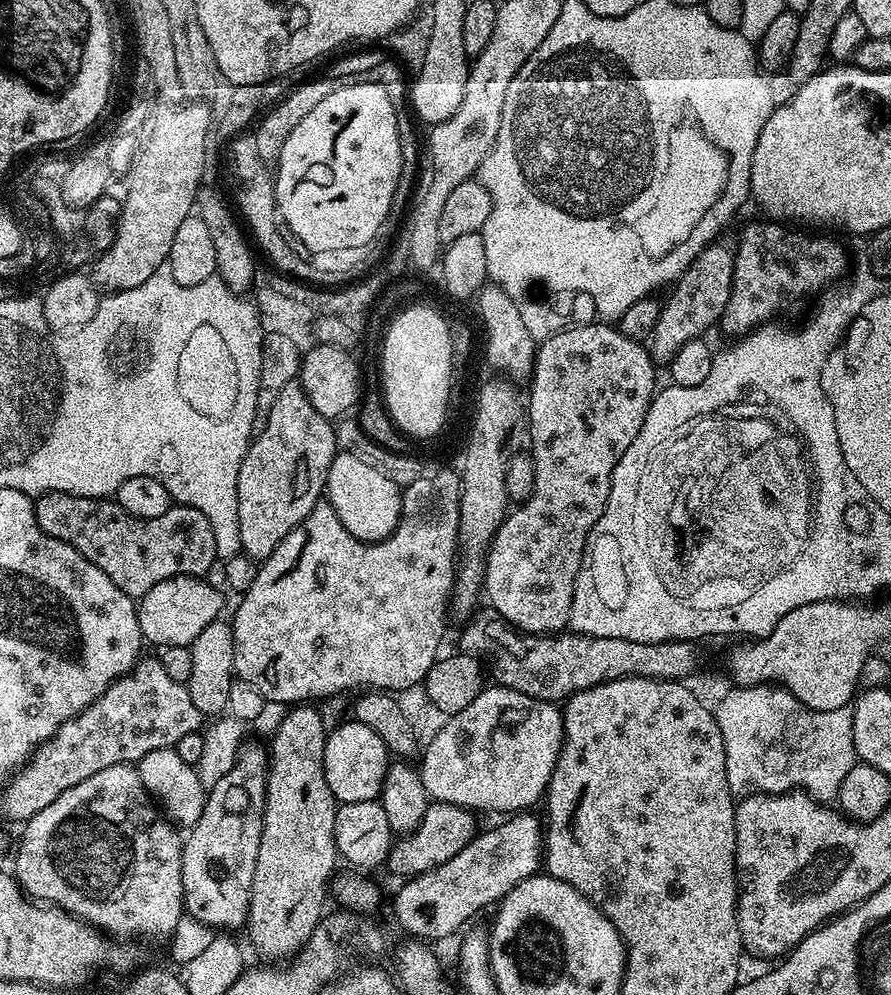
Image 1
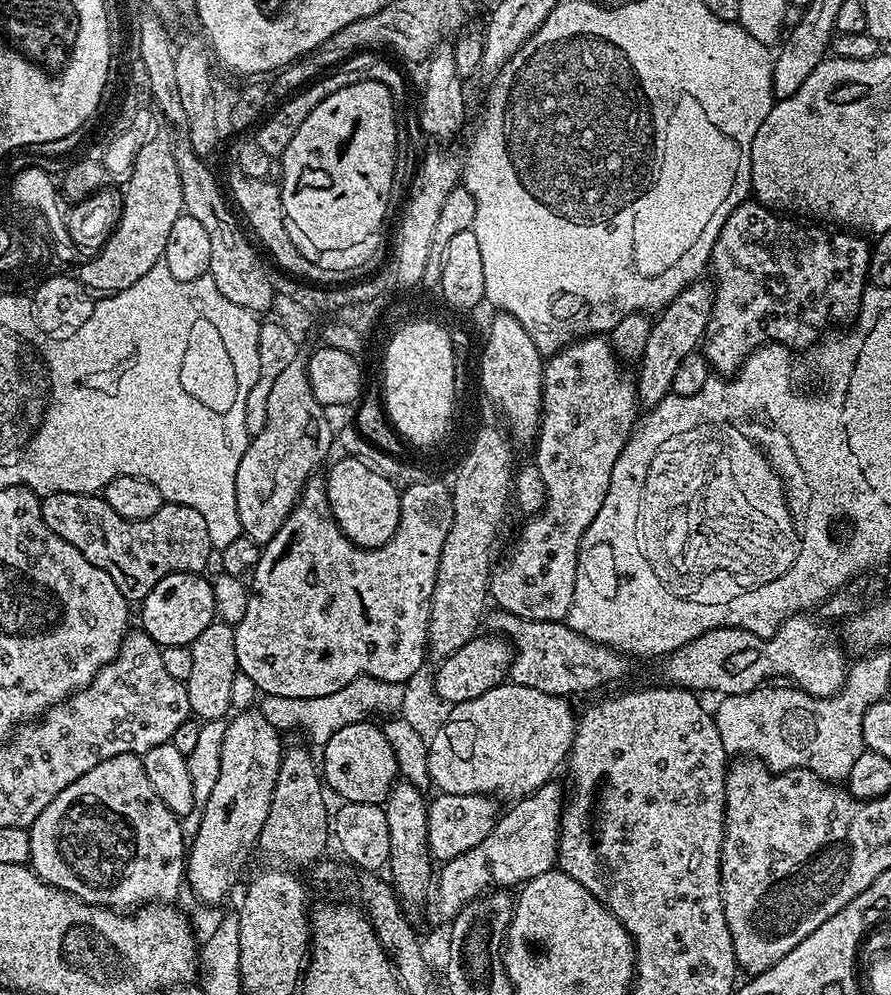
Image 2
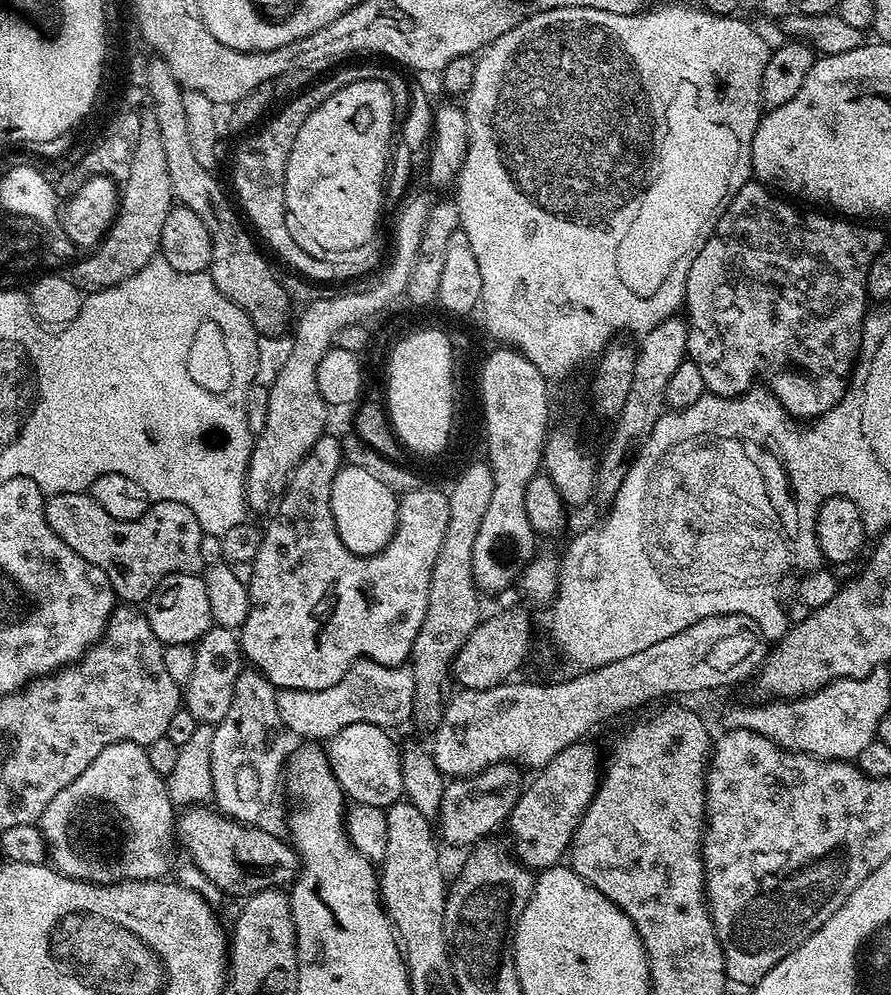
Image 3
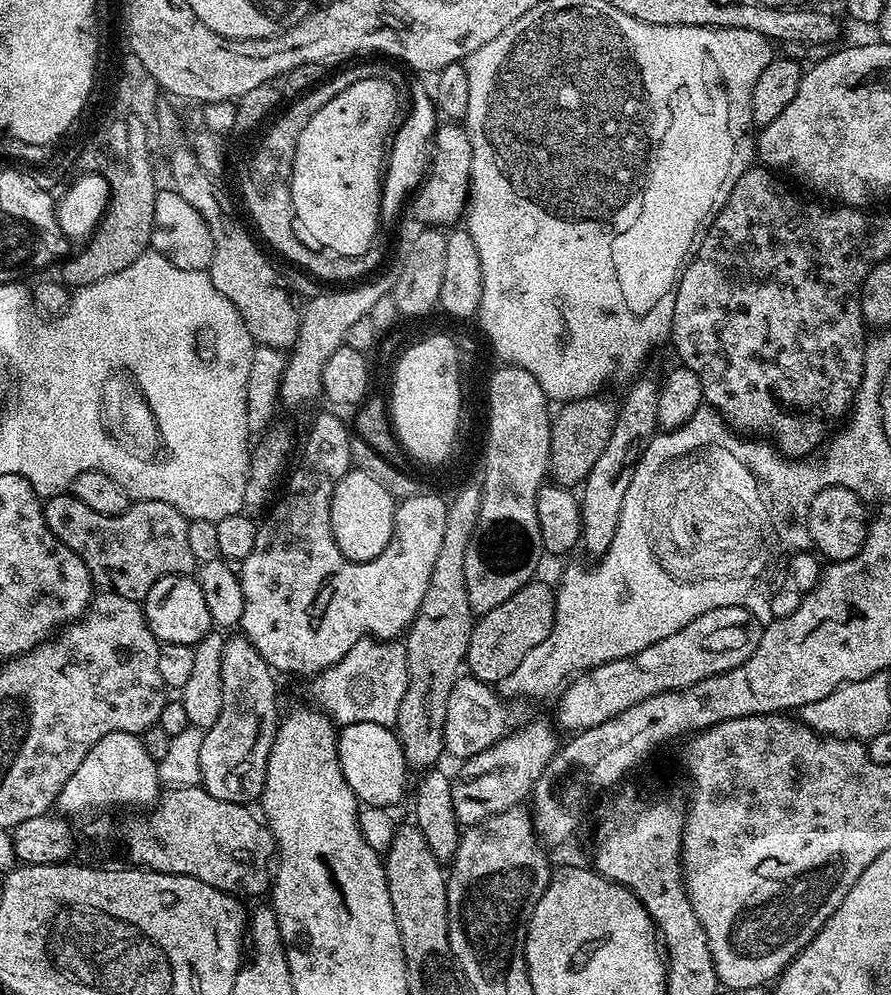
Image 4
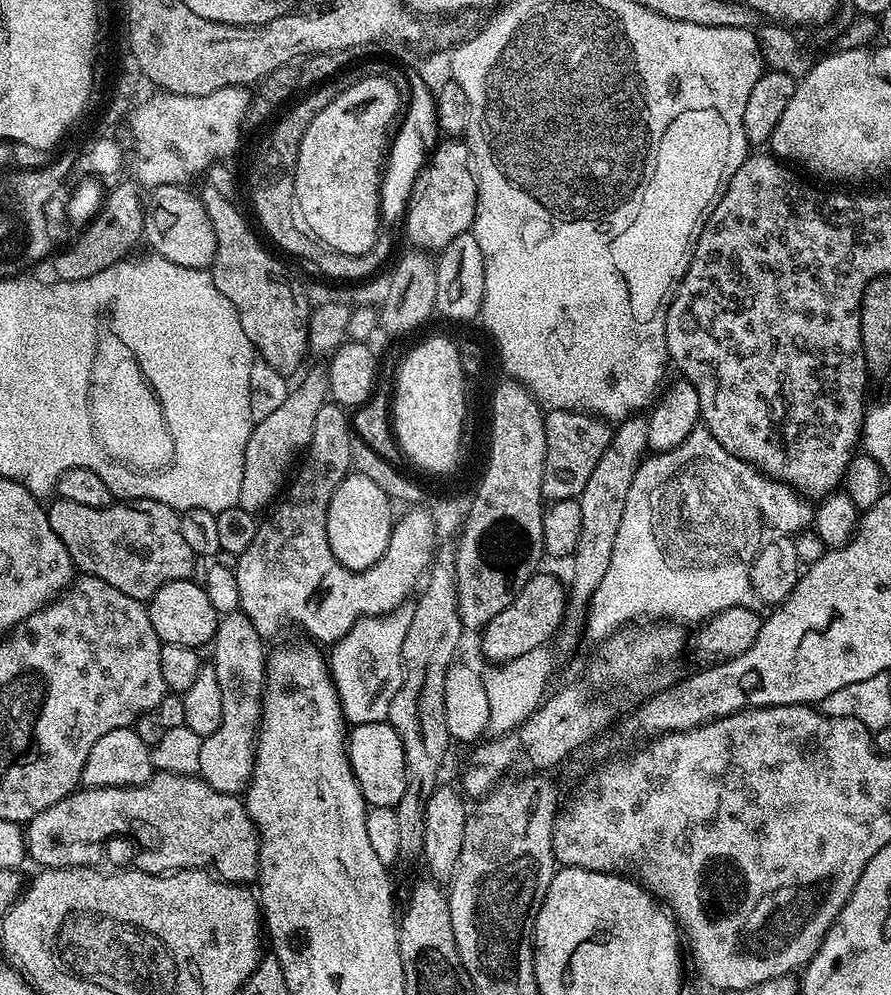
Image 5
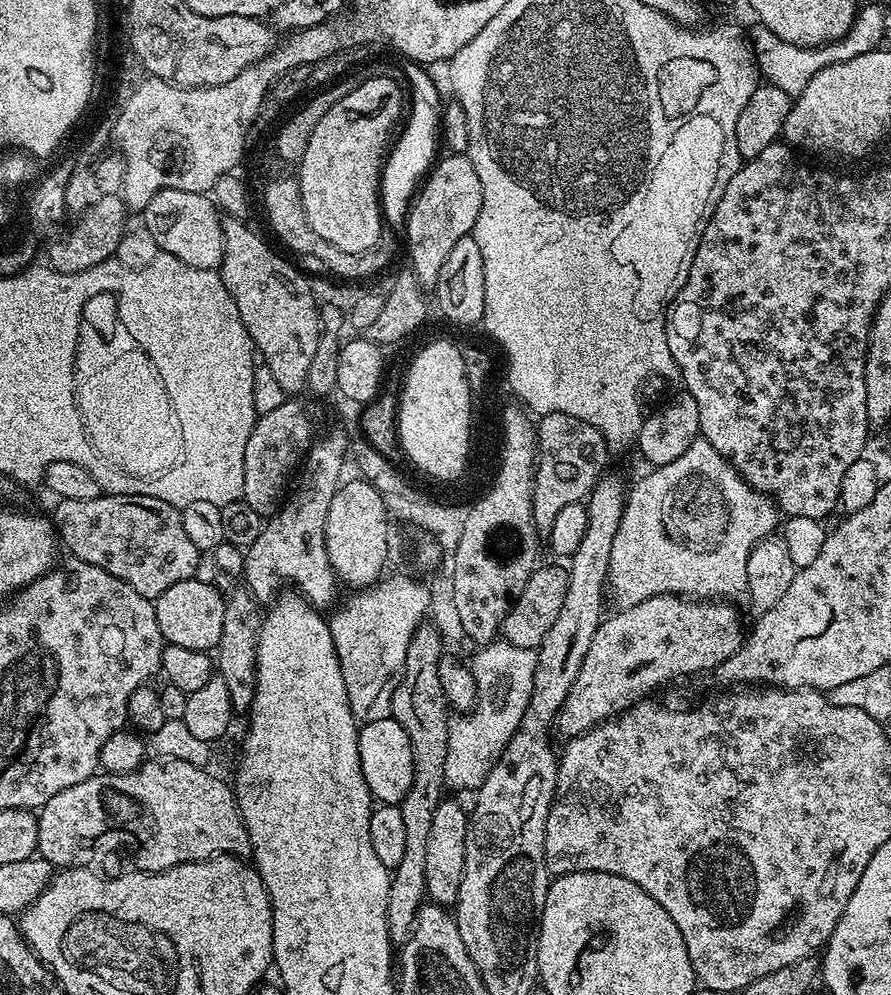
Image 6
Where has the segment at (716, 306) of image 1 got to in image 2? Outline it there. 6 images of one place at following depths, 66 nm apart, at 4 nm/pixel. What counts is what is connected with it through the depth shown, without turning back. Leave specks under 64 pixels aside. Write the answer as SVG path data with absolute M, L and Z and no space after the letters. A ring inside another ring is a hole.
M700 283L687 284L652 321L650 339L646 341L646 350L638 361L640 374L638 372L634 378L639 403L645 409L653 408L658 402L662 402L662 398L670 395L674 374L677 373L682 358L701 347L704 331L710 322L714 292L709 285L707 288Z

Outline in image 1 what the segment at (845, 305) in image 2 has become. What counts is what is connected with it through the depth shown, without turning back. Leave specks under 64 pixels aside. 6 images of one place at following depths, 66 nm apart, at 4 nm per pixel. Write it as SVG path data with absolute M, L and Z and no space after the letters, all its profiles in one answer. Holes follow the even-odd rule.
M780 222L763 223L746 225L740 244L735 245L732 293L719 323L719 327L725 328L732 338L747 336L755 328L775 321L783 308L792 308L807 296L815 297L835 285L850 268L847 250L838 241L831 240L828 237L831 235L807 236Z

